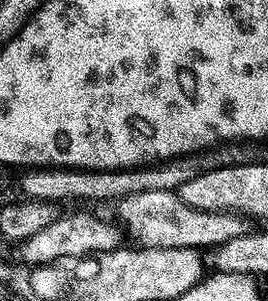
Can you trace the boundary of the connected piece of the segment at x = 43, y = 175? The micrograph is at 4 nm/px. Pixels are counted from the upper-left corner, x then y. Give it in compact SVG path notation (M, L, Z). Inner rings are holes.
M188 158L154 164L142 169L122 169L120 171L88 171L86 169L28 168L18 180L18 188L23 197L35 201L59 203L58 200L82 198L84 200L119 200L128 194L142 193L148 190L177 191L180 185L190 181L197 173L192 160Z

